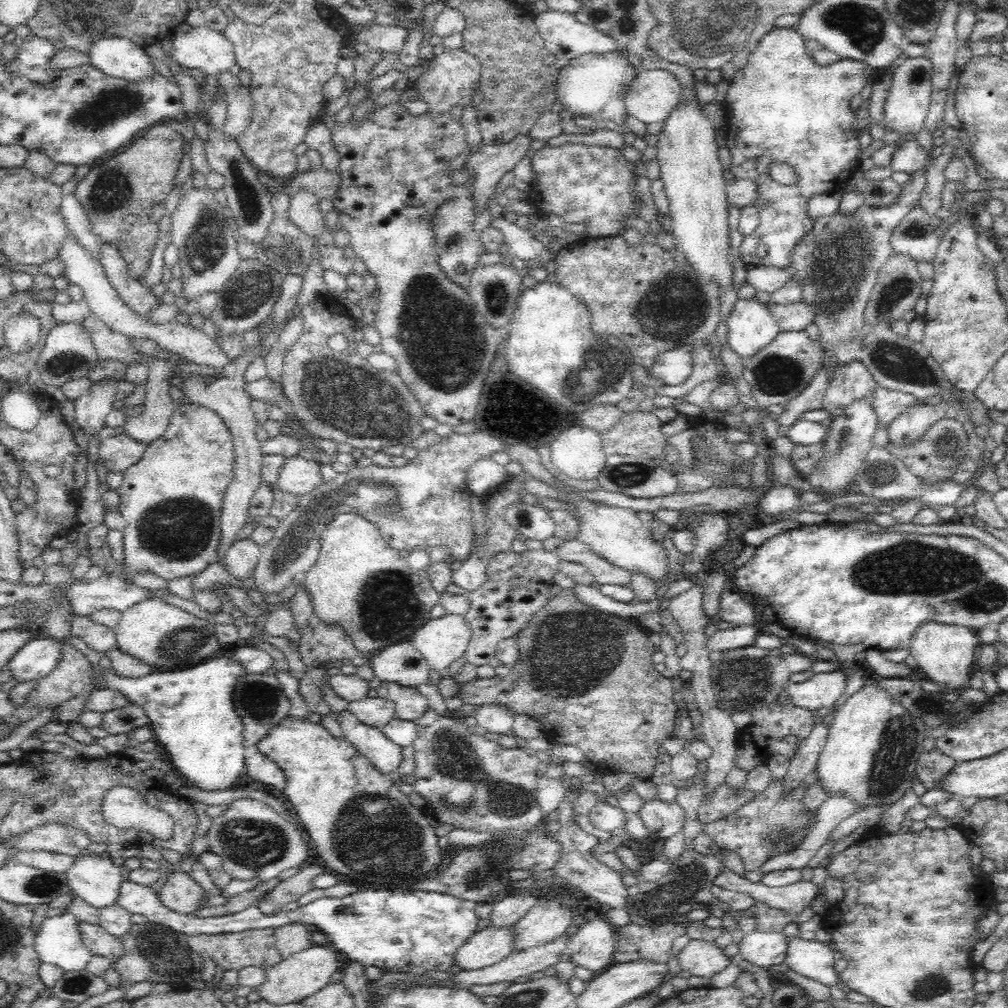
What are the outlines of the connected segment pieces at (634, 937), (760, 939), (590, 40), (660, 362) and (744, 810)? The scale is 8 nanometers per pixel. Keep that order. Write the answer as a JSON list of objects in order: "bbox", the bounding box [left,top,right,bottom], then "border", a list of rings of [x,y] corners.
[{"bbox":[613,922,687,963],"border":[[[664,922],[660,926],[640,926],[629,923],[616,929],[613,959],[616,963],[636,959],[650,959],[656,963],[668,962],[672,957],[672,942],[686,934],[687,923]]]},{"bbox":[739,929,788,970],"border":[[[755,929],[743,936],[739,945],[739,956],[753,966],[768,970],[774,964],[785,962],[787,946],[788,939],[782,931],[760,932]]]},{"bbox":[534,9,616,70],"border":[[[547,9],[535,15],[534,22],[540,36],[545,42],[546,50],[556,57],[556,68],[558,70],[566,66],[568,61],[585,54],[602,56],[607,52],[616,51],[616,41],[614,41],[612,36],[596,30],[591,24],[578,22],[576,17],[569,12],[558,12],[557,10]]]},{"bbox":[649,345,694,385],"border":[[[688,345],[663,352],[657,356],[649,374],[653,377],[654,383],[681,385],[693,372],[693,356],[694,352],[691,352]]]},{"bbox":[701,779,817,872],"border":[[[772,779],[764,792],[752,802],[744,804],[724,819],[702,824],[701,830],[706,836],[710,836],[721,849],[736,852],[746,871],[758,872],[767,860],[798,848],[798,844],[810,831],[810,826],[817,821],[817,815],[808,813],[802,805],[804,793],[805,789],[800,784],[784,795],[782,779]]]}]

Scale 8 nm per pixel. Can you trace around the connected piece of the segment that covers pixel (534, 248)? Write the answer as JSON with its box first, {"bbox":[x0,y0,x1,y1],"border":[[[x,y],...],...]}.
{"bbox":[491,216,544,263],"border":[[[491,216],[491,220],[491,226],[503,234],[508,246],[507,255],[533,263],[544,252],[544,244],[534,238],[530,232],[508,221],[508,216],[500,218]]]}

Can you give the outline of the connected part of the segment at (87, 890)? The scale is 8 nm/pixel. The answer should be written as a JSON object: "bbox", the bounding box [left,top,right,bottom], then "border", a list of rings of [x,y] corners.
{"bbox":[67,851,122,908],"border":[[[82,851],[67,870],[71,894],[94,908],[106,908],[118,901],[122,874],[107,854]]]}

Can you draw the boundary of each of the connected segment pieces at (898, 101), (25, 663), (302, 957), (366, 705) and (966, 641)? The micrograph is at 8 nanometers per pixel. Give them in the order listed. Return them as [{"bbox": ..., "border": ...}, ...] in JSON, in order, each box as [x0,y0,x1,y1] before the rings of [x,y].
[{"bbox":[883,56,933,137],"border":[[[928,56],[908,58],[893,72],[891,87],[883,105],[885,122],[892,129],[904,137],[907,134],[917,134],[924,128],[932,94],[933,66]]]},{"bbox":[7,633,61,683],"border":[[[39,633],[35,639],[30,640],[25,646],[22,646],[22,649],[10,660],[10,663],[7,665],[7,670],[12,672],[13,678],[16,679],[18,683],[27,681],[37,683],[42,680],[42,678],[50,675],[52,670],[56,669],[60,658],[61,642]]]},{"bbox":[254,943,340,1005],"border":[[[313,943],[307,949],[294,953],[287,959],[281,959],[278,964],[265,970],[266,980],[254,990],[258,991],[260,999],[274,1005],[290,1004],[315,995],[330,982],[330,976],[334,974],[334,971],[340,970],[335,952],[334,946],[329,943],[324,945]]]},{"bbox":[347,698,395,729],"border":[[[364,698],[347,704],[350,712],[364,724],[383,729],[395,717],[395,704],[382,698]]]},{"bbox":[910,620,980,692],"border":[[[934,620],[924,622],[910,640],[910,656],[914,657],[917,668],[921,668],[931,682],[941,687],[943,692],[958,691],[969,688],[975,672],[976,655],[980,640],[973,630],[956,624],[939,624]]]}]

